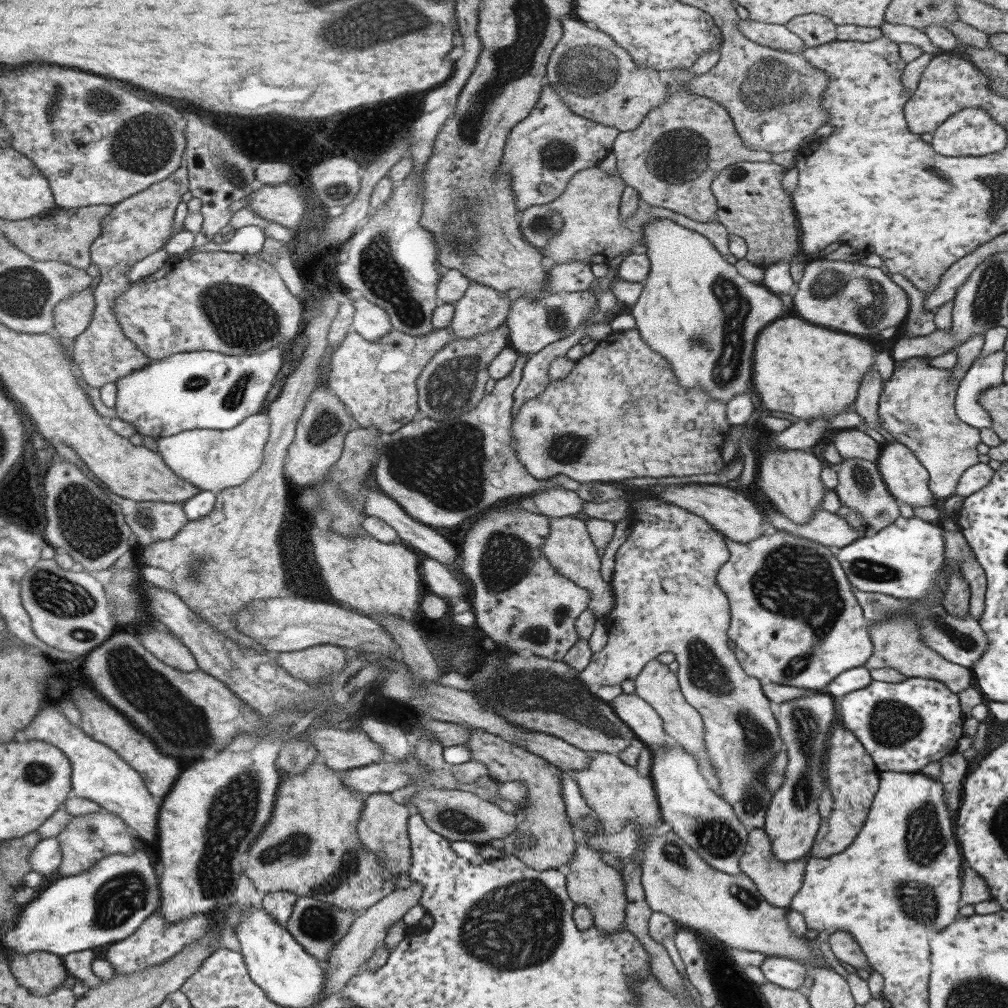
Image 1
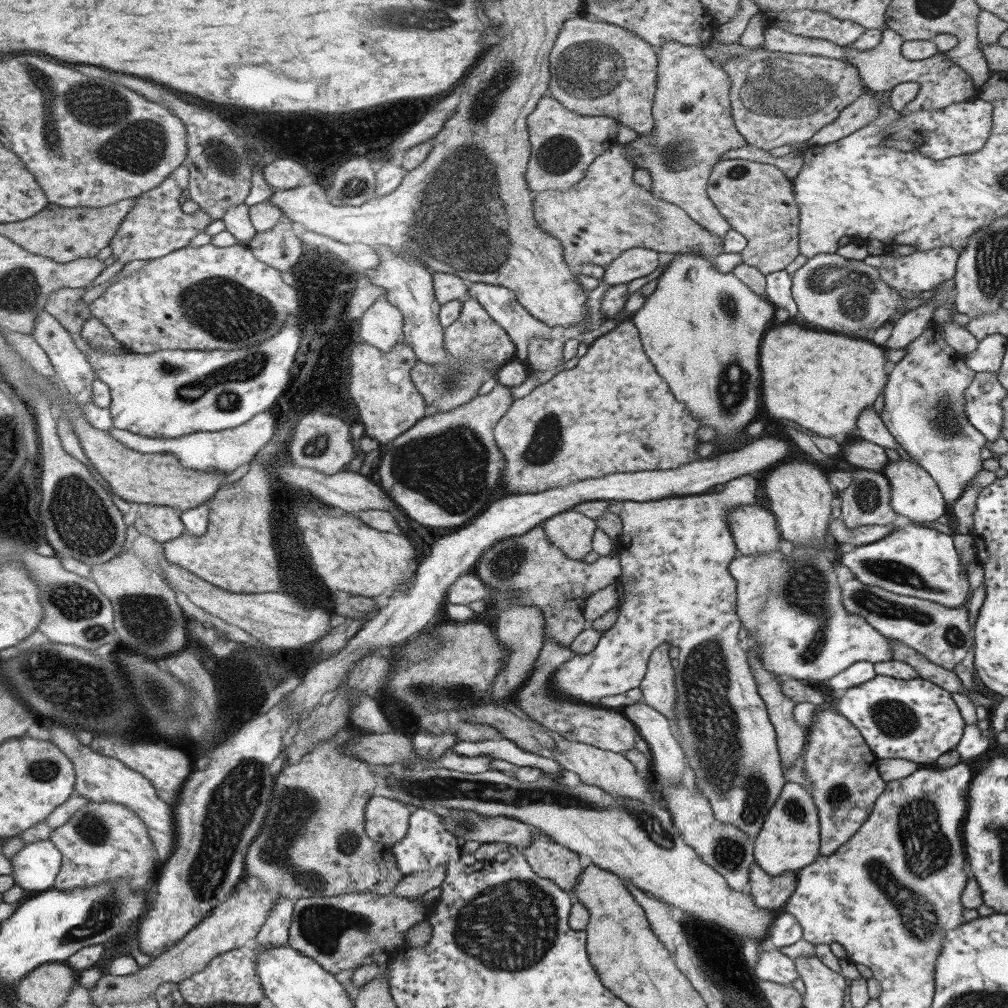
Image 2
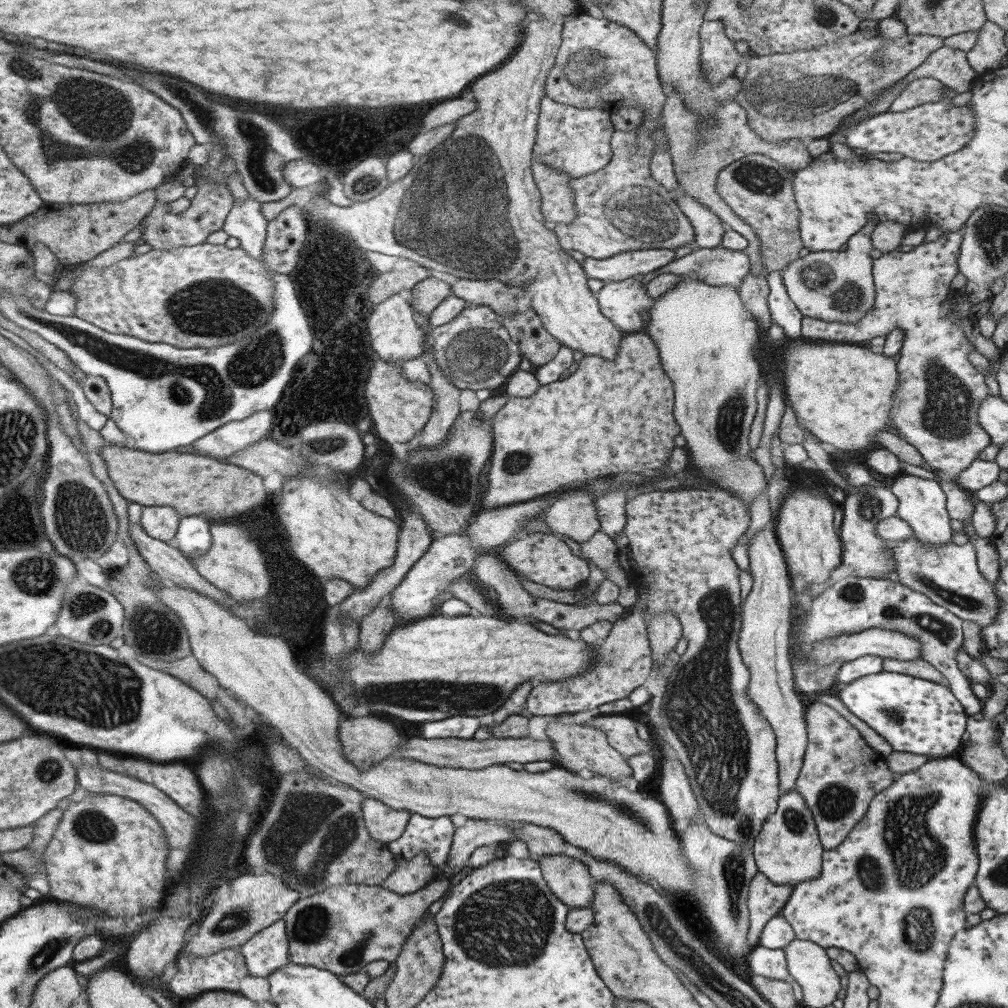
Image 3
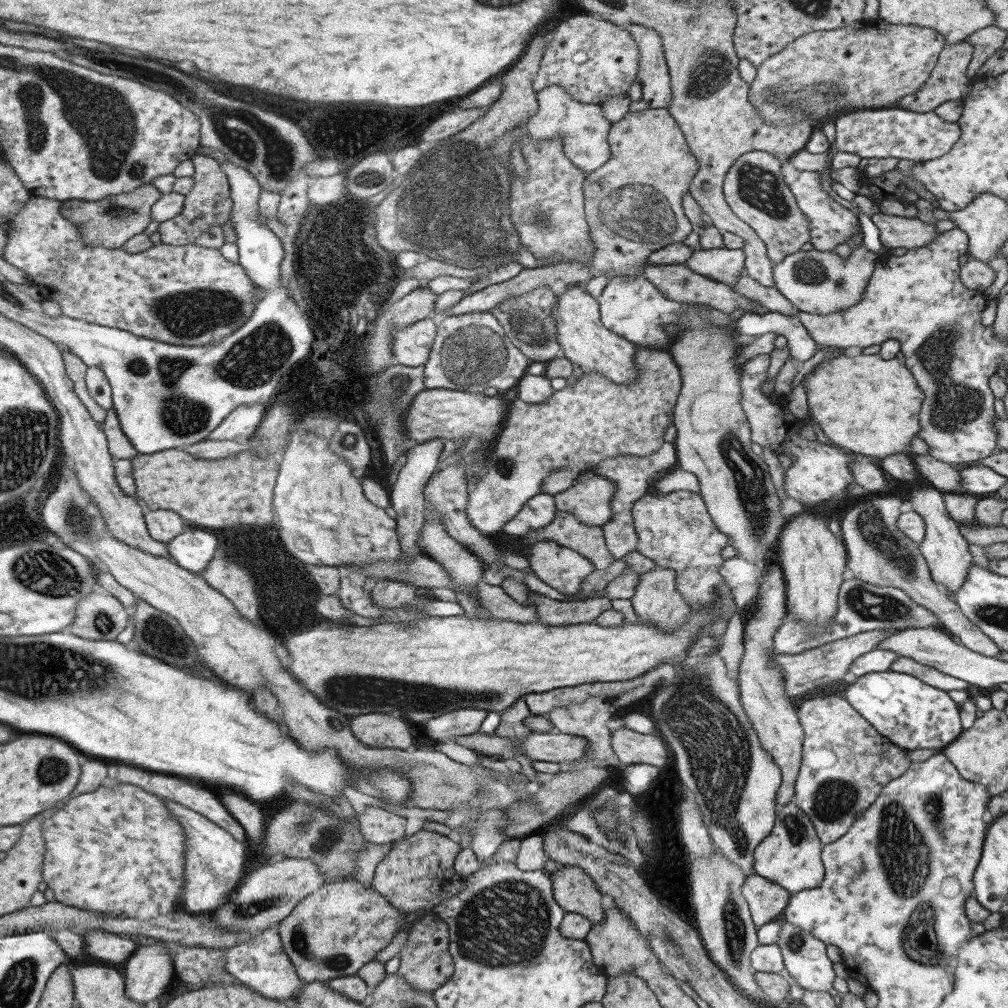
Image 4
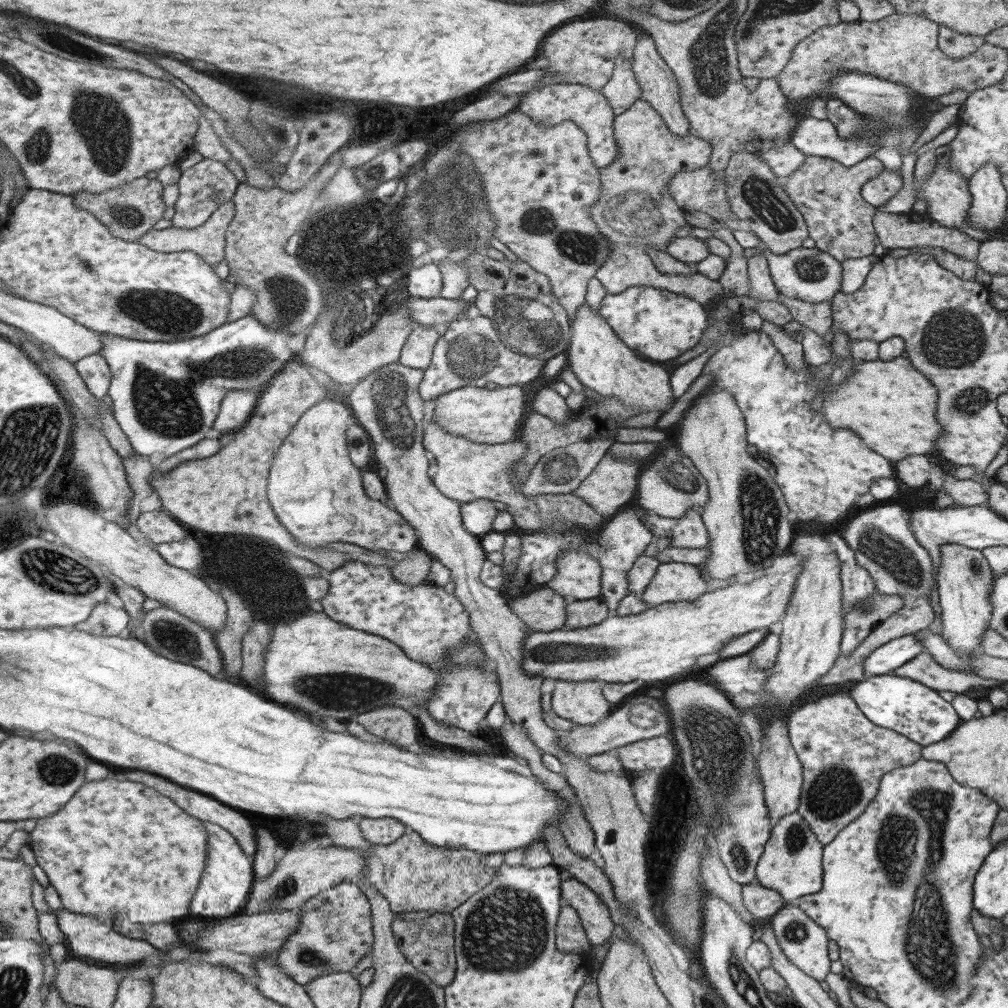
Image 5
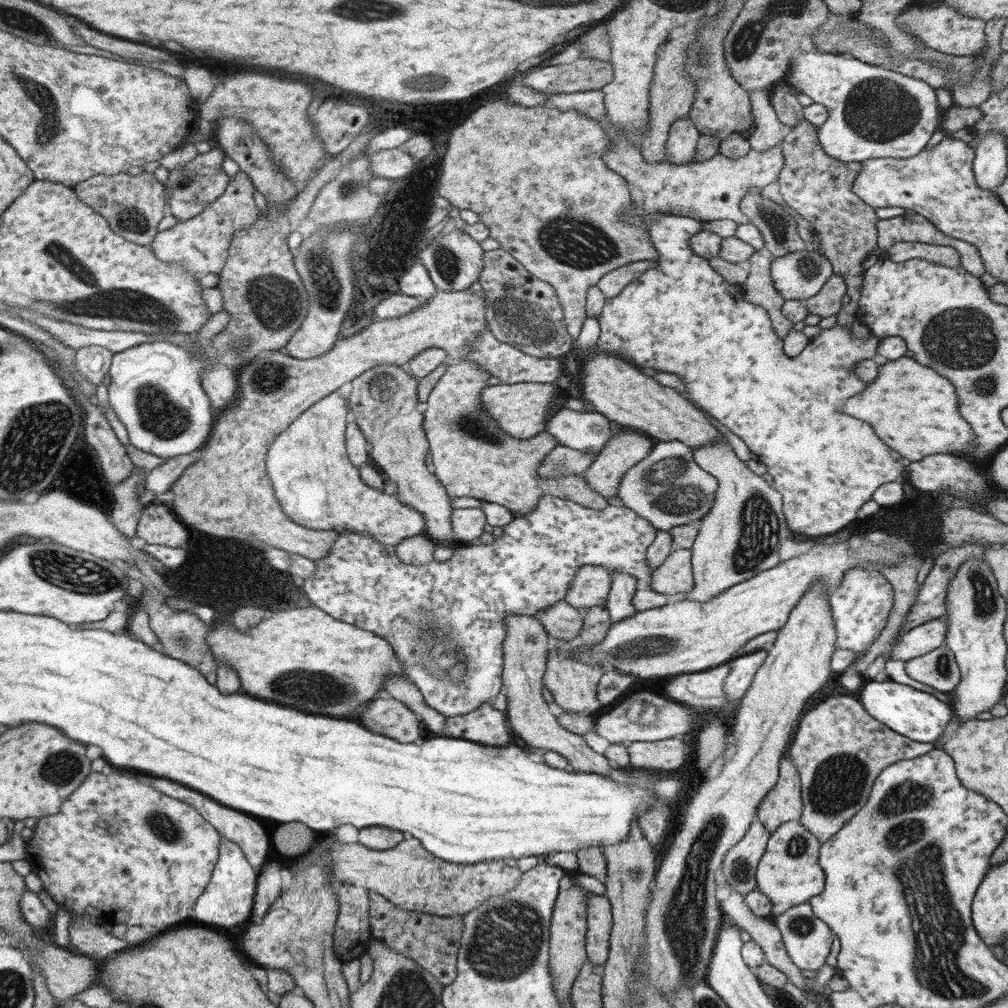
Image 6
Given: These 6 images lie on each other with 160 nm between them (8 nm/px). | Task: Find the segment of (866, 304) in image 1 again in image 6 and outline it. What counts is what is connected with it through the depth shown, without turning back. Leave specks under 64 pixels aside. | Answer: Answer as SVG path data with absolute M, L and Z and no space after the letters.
M807 248L781 257L768 256L770 277L784 300L805 300L819 290L832 275L830 263Z

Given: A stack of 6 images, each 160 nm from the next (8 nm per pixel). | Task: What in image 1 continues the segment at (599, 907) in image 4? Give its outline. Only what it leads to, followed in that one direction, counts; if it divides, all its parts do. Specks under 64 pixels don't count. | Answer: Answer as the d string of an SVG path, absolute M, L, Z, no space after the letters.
M479 728L470 730L469 740L464 744L469 749L470 760L484 764L490 778L499 784L514 780L526 786L526 808L518 815L515 828L501 839L502 850L535 870L556 869L561 864L566 864L574 853L576 840L573 826L564 810L560 771L540 756L509 744L495 734Z

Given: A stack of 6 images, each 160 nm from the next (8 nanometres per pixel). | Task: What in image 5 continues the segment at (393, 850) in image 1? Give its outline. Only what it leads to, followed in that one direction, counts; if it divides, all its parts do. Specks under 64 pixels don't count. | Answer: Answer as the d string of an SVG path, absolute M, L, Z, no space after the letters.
M363 818L358 822L363 838L372 845L388 845L404 834L405 825L394 818Z

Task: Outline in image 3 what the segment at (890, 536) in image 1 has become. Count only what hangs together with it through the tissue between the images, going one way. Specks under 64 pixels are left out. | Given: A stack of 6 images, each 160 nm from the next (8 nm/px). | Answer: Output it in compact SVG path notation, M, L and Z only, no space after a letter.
M909 537L900 542L889 544L893 574L890 580L924 594L937 606L942 606L962 621L976 622L982 629L994 621L998 613L998 598L994 593L994 586L987 582L978 571L974 546L971 541L957 545L949 541L946 545L928 545L917 537Z

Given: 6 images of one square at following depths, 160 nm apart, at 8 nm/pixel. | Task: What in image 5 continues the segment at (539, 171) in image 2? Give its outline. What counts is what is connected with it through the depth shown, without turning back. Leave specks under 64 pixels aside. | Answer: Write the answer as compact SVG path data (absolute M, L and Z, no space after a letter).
M559 82L555 85L545 85L524 94L517 110L534 119L534 122L538 122L538 124L553 126L563 121L571 121L578 126L585 133L589 158L598 169L609 165L614 160L618 151L612 133L612 122L615 116L600 91L577 83Z

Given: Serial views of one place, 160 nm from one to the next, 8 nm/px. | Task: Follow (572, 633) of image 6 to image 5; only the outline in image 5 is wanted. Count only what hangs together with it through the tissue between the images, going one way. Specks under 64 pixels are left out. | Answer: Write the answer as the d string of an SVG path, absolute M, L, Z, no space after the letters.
M547 586L505 601L510 611L535 631L549 632L563 628L568 600Z

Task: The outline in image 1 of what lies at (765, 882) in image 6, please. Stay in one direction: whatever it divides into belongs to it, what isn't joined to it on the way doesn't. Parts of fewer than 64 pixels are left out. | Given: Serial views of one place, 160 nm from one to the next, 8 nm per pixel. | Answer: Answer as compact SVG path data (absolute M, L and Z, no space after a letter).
M817 692L814 696L809 693L807 696L781 702L777 704L775 710L776 724L778 724L778 736L783 744L783 750L787 752L786 769L784 777L777 790L773 791L771 800L764 815L763 832L771 841L773 856L781 862L791 862L801 857L807 857L810 848L813 846L816 832L820 825L820 815L818 812L817 798L825 786L823 777L823 762L825 759L825 742L831 730L831 720L833 720L833 702L829 696Z

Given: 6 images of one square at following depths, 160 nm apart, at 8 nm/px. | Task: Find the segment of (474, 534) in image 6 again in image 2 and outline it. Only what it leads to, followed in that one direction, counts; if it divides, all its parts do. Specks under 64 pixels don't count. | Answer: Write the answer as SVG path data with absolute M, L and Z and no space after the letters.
M621 320L610 332L607 332L585 347L582 350L583 355L578 358L577 364L573 368L563 369L555 373L547 382L536 386L529 394L512 401L505 414L501 416L493 427L495 444L504 458L504 468L499 479L501 488L505 489L507 496L518 495L519 493L535 494L536 492L543 492L544 490L565 486L573 482L602 478L603 476L616 473L672 470L699 459L695 452L695 446L697 445L695 432L697 432L697 428L701 424L699 424L696 418L691 418L691 414L687 414L688 410L683 406L682 402L675 402L675 398L667 390L665 382L661 380L652 362L644 353L638 336L639 333L637 333L636 327L630 320Z

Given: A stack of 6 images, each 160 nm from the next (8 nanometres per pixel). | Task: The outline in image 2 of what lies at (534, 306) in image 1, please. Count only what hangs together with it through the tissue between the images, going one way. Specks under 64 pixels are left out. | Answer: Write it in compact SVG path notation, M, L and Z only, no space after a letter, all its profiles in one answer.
M475 282L469 284L467 296L473 297L475 302L479 303L486 313L505 330L511 343L515 345L514 356L519 362L525 362L528 353L529 339L549 339L551 327L546 326L540 320L532 317L516 300L512 290L503 286L493 286Z

